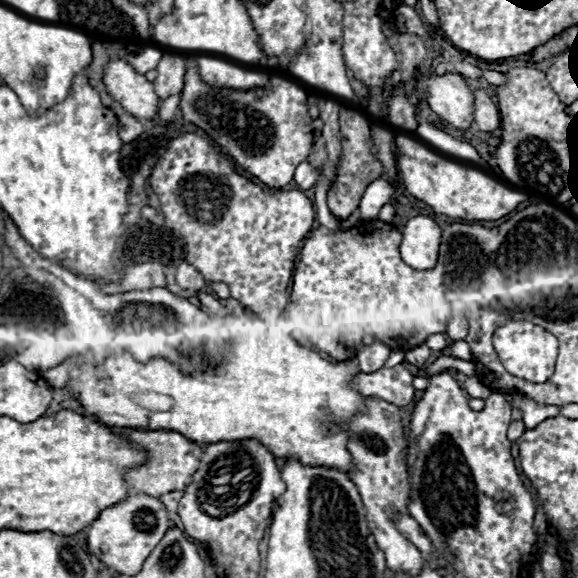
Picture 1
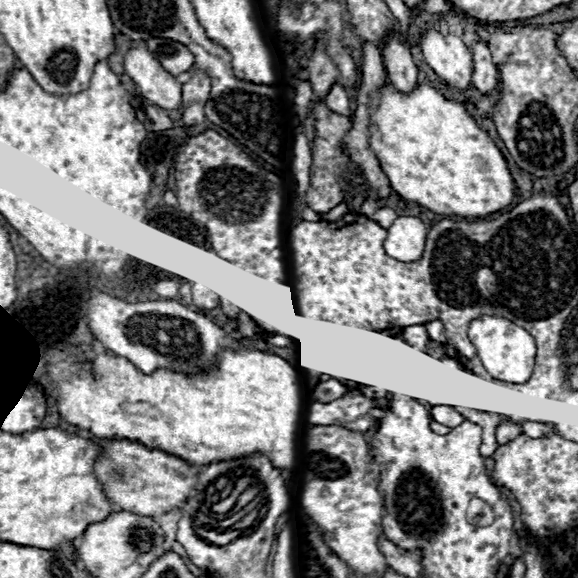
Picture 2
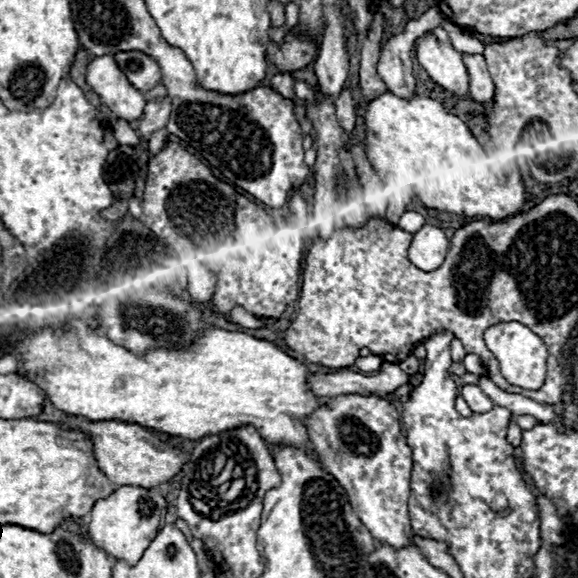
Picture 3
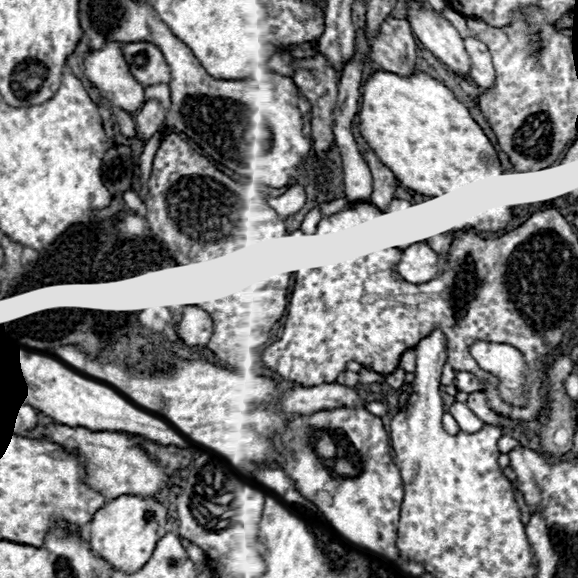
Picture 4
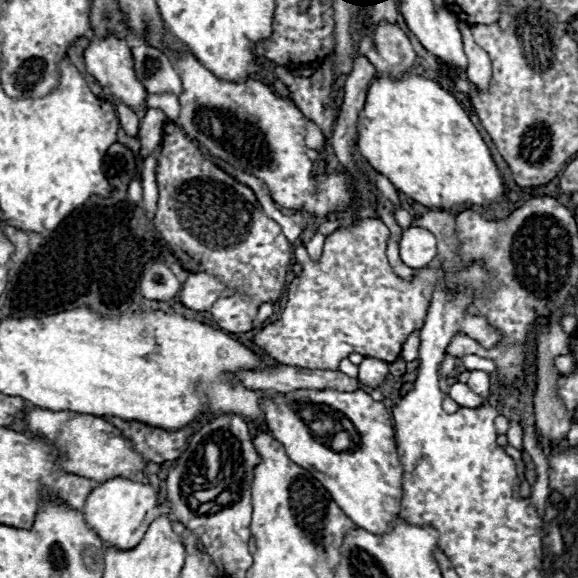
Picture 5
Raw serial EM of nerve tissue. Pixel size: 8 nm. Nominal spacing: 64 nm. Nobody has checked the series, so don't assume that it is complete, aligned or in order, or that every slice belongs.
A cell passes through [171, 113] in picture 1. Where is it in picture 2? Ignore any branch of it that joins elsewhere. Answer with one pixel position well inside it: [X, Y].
[193, 119]

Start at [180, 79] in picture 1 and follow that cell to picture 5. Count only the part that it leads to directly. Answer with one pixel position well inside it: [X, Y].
[150, 133]

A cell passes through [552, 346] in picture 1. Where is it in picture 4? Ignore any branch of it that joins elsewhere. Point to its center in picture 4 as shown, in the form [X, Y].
[504, 361]

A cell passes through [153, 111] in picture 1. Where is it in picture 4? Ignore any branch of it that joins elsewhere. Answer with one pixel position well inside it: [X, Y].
[107, 68]

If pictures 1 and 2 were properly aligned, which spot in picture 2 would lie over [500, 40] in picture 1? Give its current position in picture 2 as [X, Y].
[506, 8]

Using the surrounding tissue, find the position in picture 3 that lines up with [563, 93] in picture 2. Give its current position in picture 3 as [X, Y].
[562, 111]

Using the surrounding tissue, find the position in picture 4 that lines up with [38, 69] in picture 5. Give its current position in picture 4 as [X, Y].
[34, 71]

